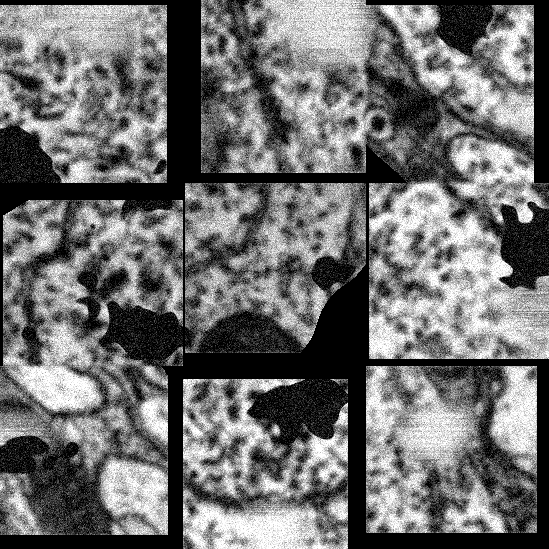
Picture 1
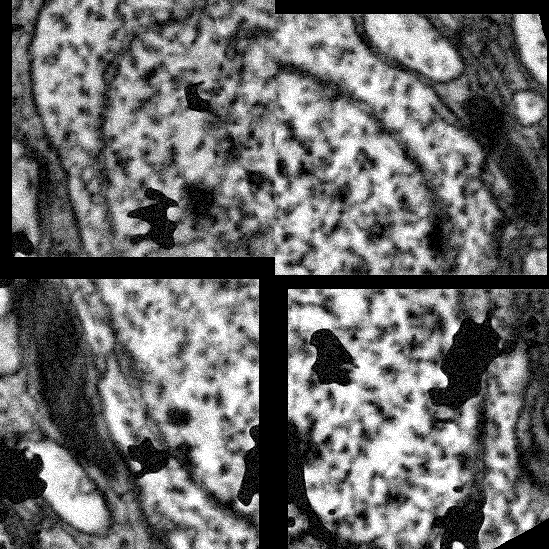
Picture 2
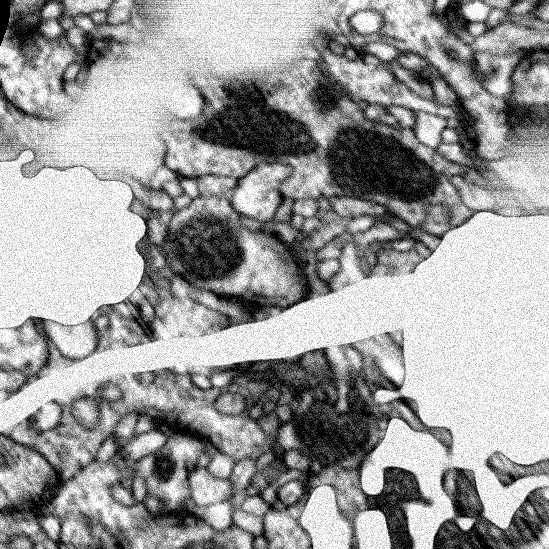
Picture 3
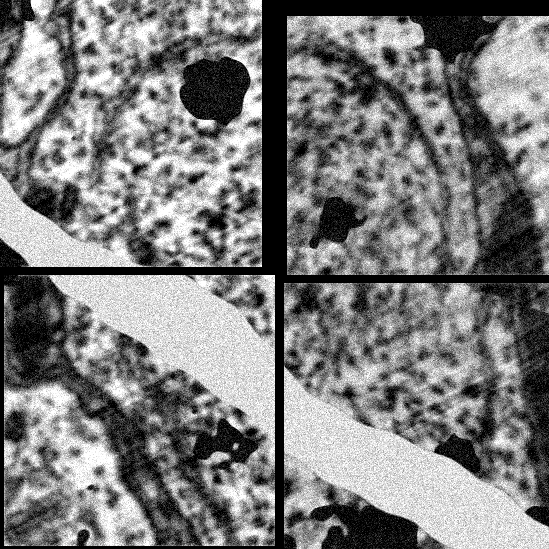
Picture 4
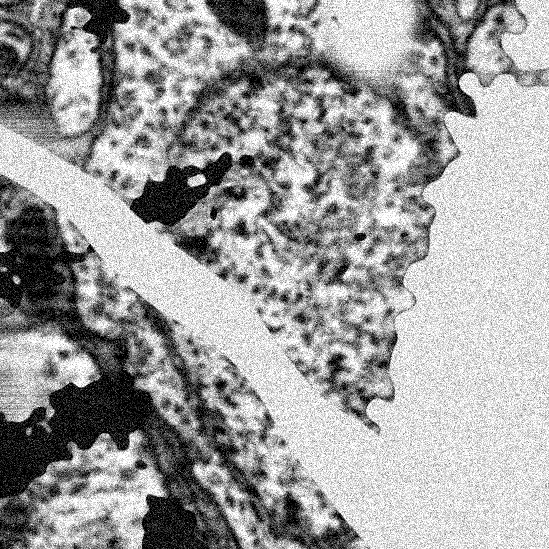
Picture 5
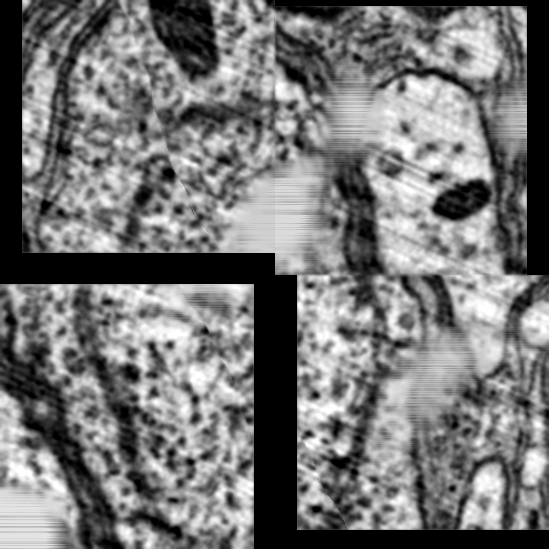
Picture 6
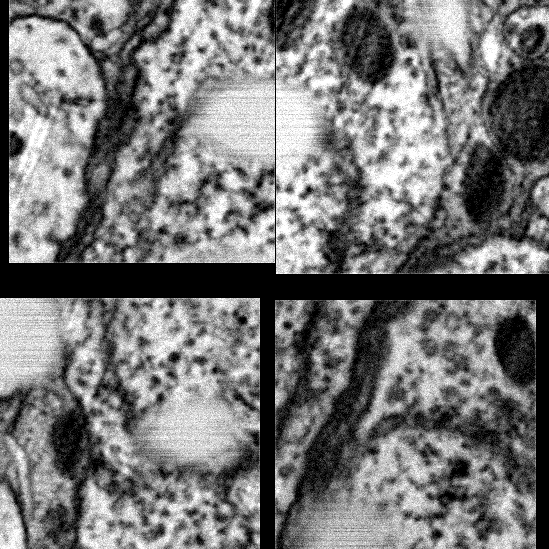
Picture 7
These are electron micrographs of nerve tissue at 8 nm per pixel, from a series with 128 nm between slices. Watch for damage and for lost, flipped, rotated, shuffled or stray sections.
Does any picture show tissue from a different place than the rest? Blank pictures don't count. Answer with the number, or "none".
3

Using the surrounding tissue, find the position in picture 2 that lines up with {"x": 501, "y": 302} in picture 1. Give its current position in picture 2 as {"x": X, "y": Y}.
{"x": 165, "y": 370}

